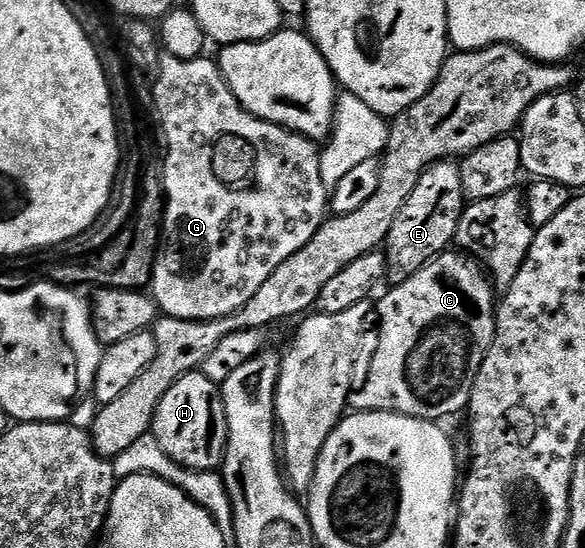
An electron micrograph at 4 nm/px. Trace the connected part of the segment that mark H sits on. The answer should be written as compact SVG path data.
M203 371L179 377L162 395L152 420L151 436L158 439L162 451L185 469L216 471L224 464L228 446L228 420L221 386L206 379Z

